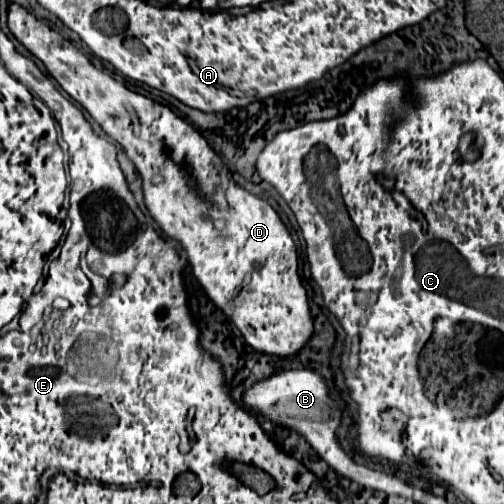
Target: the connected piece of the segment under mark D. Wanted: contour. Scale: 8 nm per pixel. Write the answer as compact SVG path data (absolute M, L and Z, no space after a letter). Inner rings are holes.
M10 3L8 27L12 35L44 63L60 87L92 115L106 135L122 145L144 181L144 201L150 215L168 237L182 243L193 275L208 297L236 323L246 343L260 353L276 357L290 357L306 347L314 335L314 319L306 289L298 277L294 241L278 213L264 199L250 195L226 179L224 163L194 127L176 117L168 107L126 89L96 69L46 22L30 15L24 7ZM176 137L188 137L192 141L194 157L192 153L186 157L180 145L172 145ZM184 161L188 161L192 171L198 173L198 179L202 179L206 199L200 199L198 193L188 187ZM154 175L162 175L162 181L156 185L152 185Z

